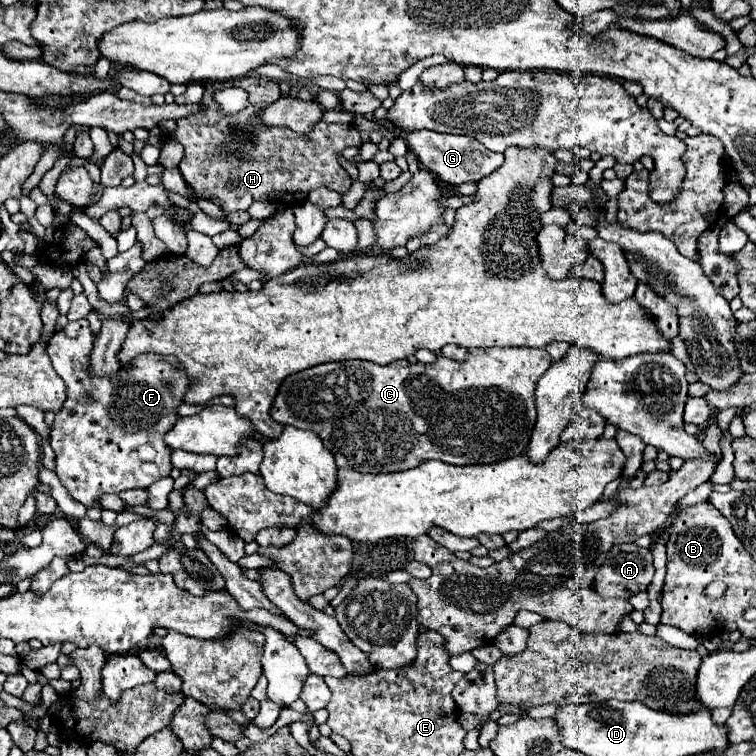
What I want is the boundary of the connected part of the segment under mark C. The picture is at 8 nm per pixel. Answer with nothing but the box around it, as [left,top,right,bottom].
[269,348,551,472]

